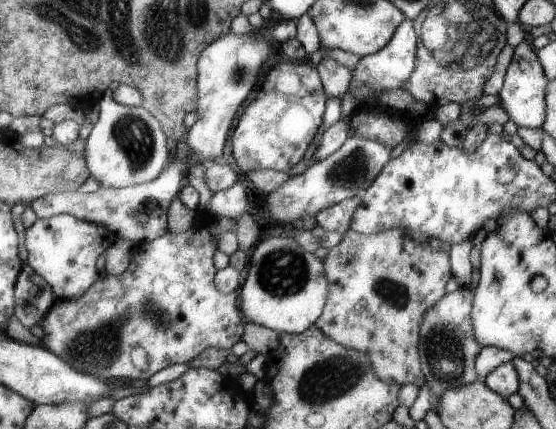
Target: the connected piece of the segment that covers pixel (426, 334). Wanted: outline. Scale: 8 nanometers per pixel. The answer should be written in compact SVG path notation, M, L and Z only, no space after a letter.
M458 286L455 291L444 294L436 304L423 315L419 327L419 356L422 358L423 372L426 374L426 381L431 389L432 410L437 413L437 401L439 397L447 392L448 388L457 388L474 381L479 381L479 373L475 368L475 359L482 351L480 342L475 340L473 334L473 321L471 320L472 307L474 305L475 292L467 286Z

